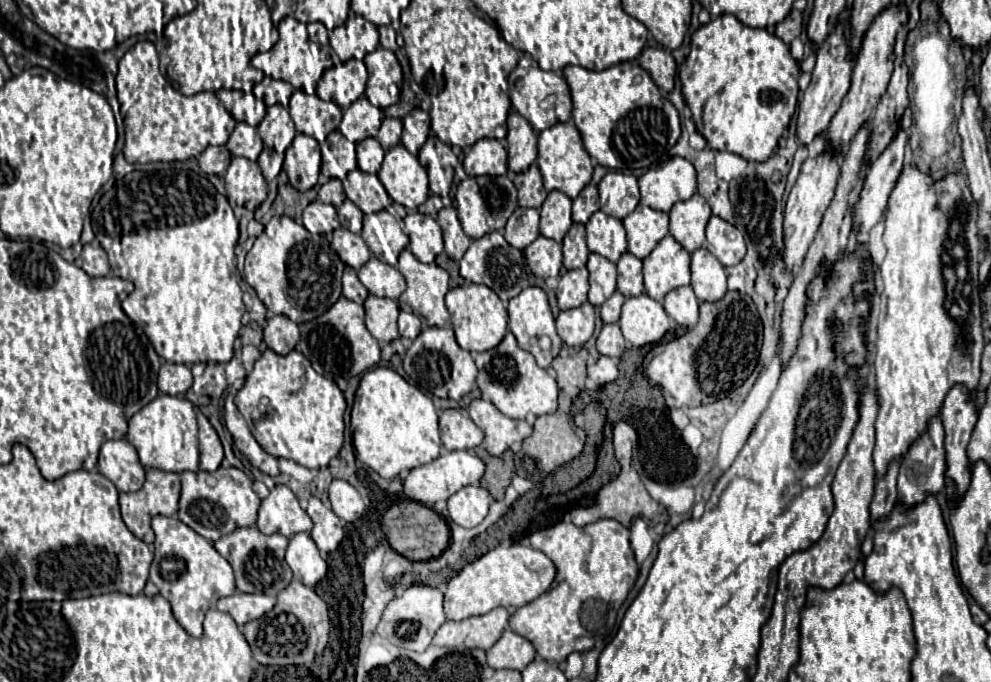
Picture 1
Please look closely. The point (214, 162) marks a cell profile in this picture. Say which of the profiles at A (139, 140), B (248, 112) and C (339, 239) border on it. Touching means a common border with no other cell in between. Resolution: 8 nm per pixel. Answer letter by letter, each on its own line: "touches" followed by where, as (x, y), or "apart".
A: touches (208, 146)
B: apart
C: apart

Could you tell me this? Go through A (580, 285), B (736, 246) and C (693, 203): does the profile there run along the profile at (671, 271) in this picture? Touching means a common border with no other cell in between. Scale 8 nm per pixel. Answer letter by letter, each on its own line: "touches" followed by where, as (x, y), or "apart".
A: apart
B: apart
C: touches (679, 243)

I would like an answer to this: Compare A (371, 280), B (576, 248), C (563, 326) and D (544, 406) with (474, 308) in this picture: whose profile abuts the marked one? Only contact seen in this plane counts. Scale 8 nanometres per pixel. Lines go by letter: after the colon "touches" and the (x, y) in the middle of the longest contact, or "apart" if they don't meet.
A: apart
B: apart
C: apart
D: touches (493, 347)

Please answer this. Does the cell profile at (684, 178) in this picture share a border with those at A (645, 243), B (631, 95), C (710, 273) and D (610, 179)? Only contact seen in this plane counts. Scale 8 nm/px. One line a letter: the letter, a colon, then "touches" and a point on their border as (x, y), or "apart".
A: touches (652, 208)
B: touches (659, 165)
C: apart
D: touches (639, 190)

